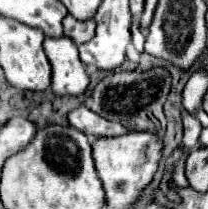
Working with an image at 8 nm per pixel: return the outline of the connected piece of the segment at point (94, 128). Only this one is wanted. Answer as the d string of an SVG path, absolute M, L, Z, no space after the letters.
M79 106L79 108L71 110L67 114L67 118L69 118L71 126L75 126L77 130L81 130L87 136L93 136L95 140L97 138L115 138L115 136L123 136L123 134L131 132L129 126L123 126L123 124L117 124L117 122L109 122L103 116L99 116L93 110L89 110L87 106Z

